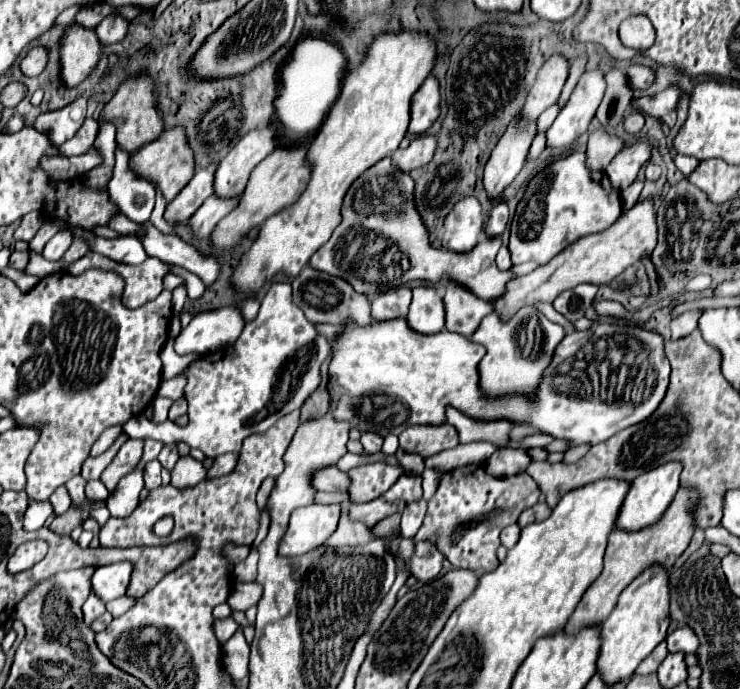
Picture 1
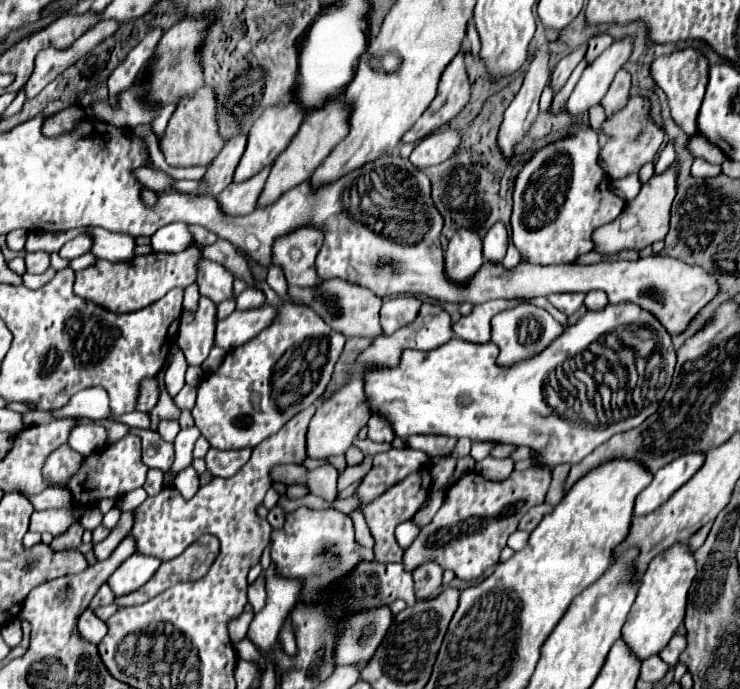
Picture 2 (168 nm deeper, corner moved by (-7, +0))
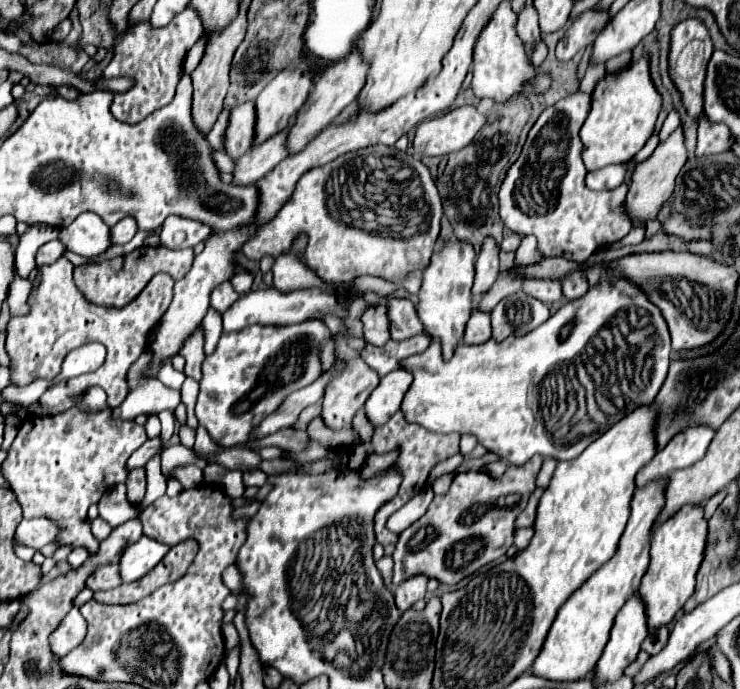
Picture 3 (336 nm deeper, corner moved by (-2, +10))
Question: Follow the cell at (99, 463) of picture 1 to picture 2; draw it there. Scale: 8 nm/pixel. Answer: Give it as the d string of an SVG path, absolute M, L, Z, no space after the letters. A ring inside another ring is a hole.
M130 429L132 435L138 435L142 439L142 459L148 467L158 467L162 471L168 471L174 463L174 447L172 443L164 441L156 431L144 431L144 429Z

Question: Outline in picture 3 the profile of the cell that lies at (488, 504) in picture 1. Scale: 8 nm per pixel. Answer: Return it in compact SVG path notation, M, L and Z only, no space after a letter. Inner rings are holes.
M535 455L519 469L509 465L505 477L499 481L487 477L483 471L455 475L449 491L435 495L427 513L399 535L393 553L393 587L415 575L425 575L445 585L457 585L461 579L475 575L483 565L503 557L513 545L515 521L535 491L541 463L543 457Z

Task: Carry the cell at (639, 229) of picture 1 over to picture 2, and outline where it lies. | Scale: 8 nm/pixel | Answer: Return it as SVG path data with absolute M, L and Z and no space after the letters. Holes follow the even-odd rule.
M676 163L666 169L660 175L654 175L646 185L642 185L640 193L626 203L624 211L608 225L602 225L594 229L592 241L594 241L594 251L604 255L604 257L614 257L626 249L632 251L642 251L644 247L650 247L654 241L662 241L668 233L668 223L670 223L670 205L676 195Z

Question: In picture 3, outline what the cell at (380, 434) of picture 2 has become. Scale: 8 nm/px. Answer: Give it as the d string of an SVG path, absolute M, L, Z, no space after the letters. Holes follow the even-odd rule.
M397 369L381 377L379 385L373 389L371 397L365 403L365 413L375 427L383 425L385 421L391 419L391 415L399 411L411 381L413 375L407 369Z

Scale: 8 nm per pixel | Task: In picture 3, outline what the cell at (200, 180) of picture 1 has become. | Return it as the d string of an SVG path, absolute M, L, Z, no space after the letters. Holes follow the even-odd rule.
M245 101L243 105L237 105L231 109L227 137L225 137L225 151L229 157L237 159L253 143L255 135L255 101Z

